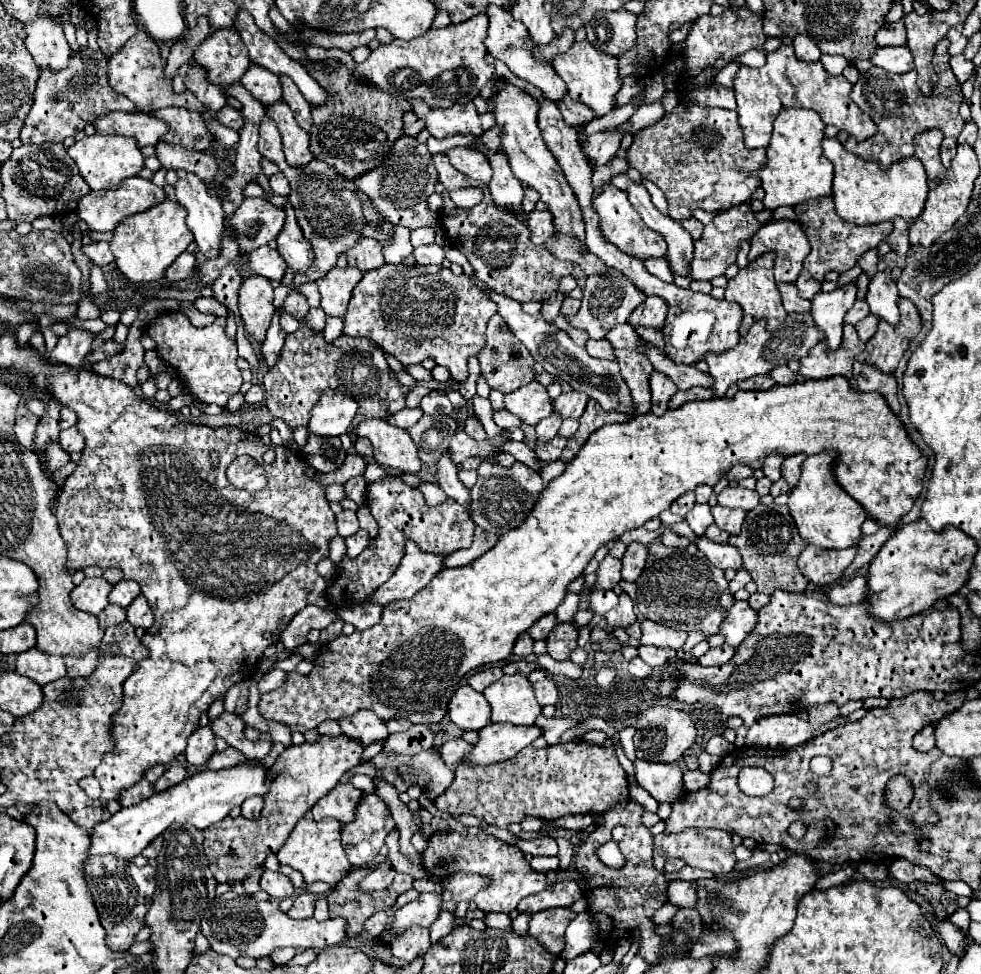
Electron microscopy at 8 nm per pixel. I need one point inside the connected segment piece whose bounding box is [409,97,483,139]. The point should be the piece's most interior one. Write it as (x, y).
(460, 118)

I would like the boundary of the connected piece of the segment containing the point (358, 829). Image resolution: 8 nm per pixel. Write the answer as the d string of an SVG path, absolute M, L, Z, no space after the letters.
M365 793L365 803L357 807L357 819L343 825L343 847L349 863L359 867L369 867L379 849L385 845L385 837L395 829L395 821L389 807L377 797Z

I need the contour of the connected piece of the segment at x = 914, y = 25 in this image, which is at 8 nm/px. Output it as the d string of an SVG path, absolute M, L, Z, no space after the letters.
M913 11L903 21L907 23L907 47L913 53L915 69L919 73L917 85L925 95L929 95L933 83L937 81L937 75L931 65L933 47L937 41L941 41L947 35L949 25L945 21L939 21L931 11L925 15L917 15Z

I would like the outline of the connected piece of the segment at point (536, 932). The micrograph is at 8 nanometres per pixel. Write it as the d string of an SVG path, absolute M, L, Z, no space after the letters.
M565 907L541 911L531 917L529 935L539 939L539 943L547 951L559 955L559 951L565 947L565 929L575 919L575 915L577 913L573 913L571 909L565 909Z

